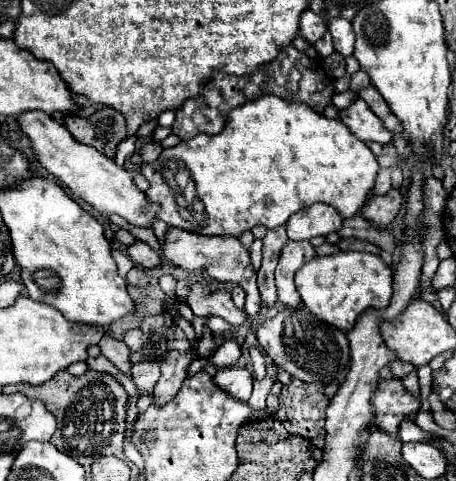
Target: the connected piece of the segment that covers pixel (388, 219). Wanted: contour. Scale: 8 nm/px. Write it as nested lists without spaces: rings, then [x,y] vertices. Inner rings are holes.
[[[395,188],[391,192],[387,192],[385,196],[371,196],[367,200],[367,204],[363,206],[361,214],[365,220],[369,220],[371,224],[377,226],[389,226],[393,222],[393,218],[397,216],[399,208],[401,208],[401,192]]]

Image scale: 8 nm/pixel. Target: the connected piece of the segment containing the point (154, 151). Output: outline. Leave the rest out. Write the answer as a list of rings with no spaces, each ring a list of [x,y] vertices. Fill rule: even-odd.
[[[159,142],[143,144],[143,148],[139,150],[139,156],[141,156],[141,162],[143,162],[143,164],[149,164],[149,162],[157,160],[159,154],[161,154],[161,146],[159,146]]]

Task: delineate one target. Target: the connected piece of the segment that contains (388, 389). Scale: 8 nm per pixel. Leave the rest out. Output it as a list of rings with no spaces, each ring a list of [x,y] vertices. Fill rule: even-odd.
[[[399,378],[379,380],[379,392],[375,392],[375,426],[387,432],[397,432],[403,418],[415,418],[419,402],[411,400]]]

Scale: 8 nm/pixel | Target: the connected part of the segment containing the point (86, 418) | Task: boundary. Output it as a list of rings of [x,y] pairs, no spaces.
[[[67,370],[57,372],[53,380],[41,386],[29,384],[13,384],[11,392],[21,392],[27,398],[41,400],[47,410],[57,418],[57,430],[51,438],[61,452],[69,454],[77,462],[81,462],[81,452],[123,452],[123,432],[125,432],[125,404],[127,392],[125,388],[105,372],[87,370],[83,376],[71,376]]]

